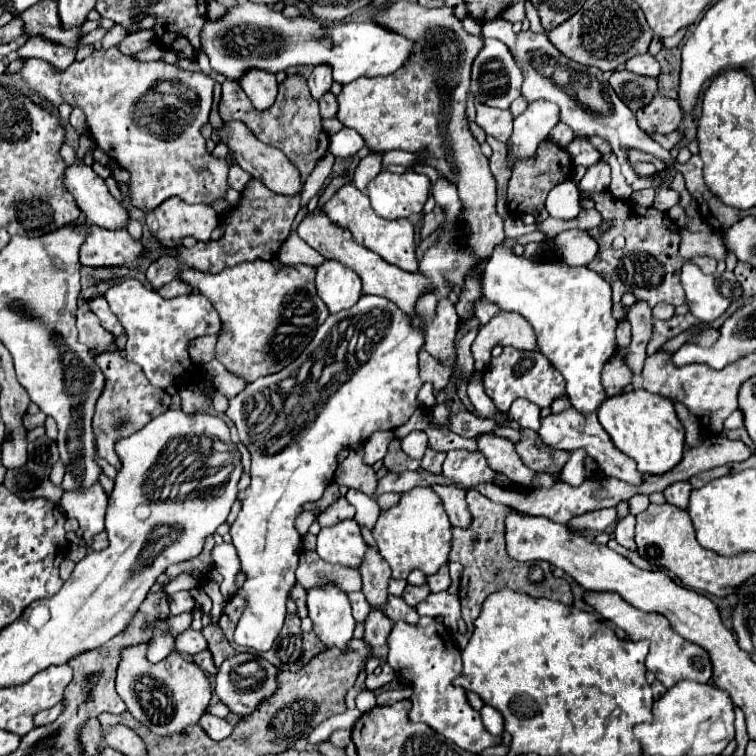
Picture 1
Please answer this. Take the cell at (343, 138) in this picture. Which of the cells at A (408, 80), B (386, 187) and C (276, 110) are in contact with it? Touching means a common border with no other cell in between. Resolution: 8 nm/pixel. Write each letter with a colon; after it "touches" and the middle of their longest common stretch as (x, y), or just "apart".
A: touches (357, 132)
B: apart
C: touches (328, 143)

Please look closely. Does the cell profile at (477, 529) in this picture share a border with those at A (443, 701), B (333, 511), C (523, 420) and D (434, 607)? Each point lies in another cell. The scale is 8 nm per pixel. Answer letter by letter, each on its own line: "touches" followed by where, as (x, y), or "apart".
A: touches (456, 644)
B: apart
C: apart
D: touches (460, 605)

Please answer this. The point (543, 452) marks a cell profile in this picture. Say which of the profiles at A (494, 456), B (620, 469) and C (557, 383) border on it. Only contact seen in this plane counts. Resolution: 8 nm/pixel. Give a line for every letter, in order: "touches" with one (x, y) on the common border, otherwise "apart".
A: touches (522, 460)
B: touches (548, 444)
C: apart

